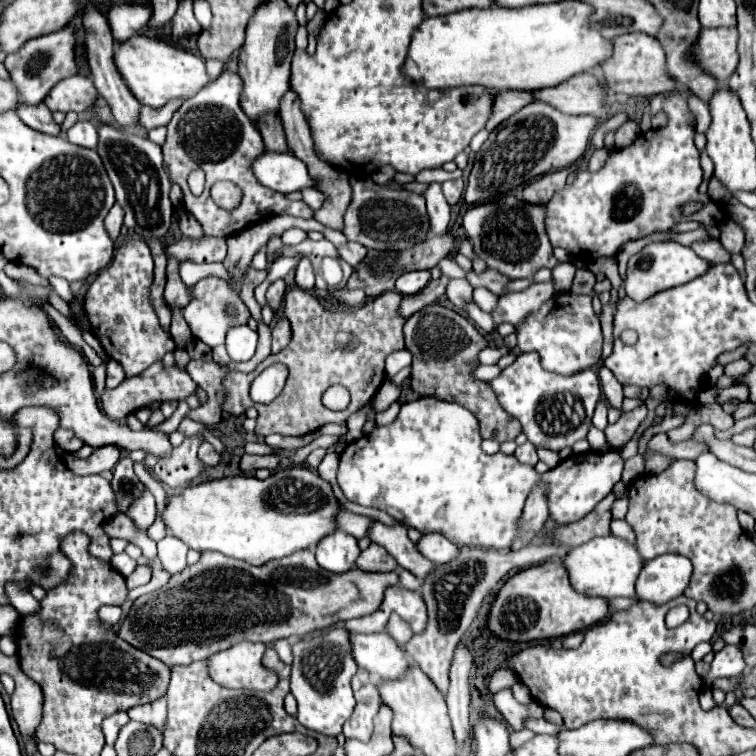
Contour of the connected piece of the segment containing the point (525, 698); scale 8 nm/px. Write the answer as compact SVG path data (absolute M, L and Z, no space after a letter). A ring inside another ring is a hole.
M516 682L516 684L512 686L512 694L514 694L514 698L516 698L520 704L530 704L530 702L532 702L532 696L530 696L528 688L526 688L524 684L520 684L520 682Z

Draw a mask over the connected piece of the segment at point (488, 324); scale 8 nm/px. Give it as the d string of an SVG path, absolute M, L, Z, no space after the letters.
M474 300L466 302L464 312L466 312L466 316L468 316L478 328L482 328L484 332L492 332L492 330L494 330L494 328L492 328L492 318L490 318L488 314L484 314L484 312L478 308L478 304L476 304Z

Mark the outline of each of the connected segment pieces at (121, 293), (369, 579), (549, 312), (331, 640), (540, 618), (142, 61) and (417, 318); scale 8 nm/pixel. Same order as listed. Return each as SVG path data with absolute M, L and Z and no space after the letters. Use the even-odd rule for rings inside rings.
M128 238L128 240L124 240L116 248L114 260L106 268L100 270L100 274L88 286L88 292L84 296L84 316L86 316L86 320L88 320L90 328L92 328L92 334L100 340L104 352L124 368L126 378L138 376L150 364L162 360L168 350L174 350L176 348L174 346L174 340L170 338L170 334L160 328L158 316L156 316L154 306L150 302L150 286L152 286L152 280L154 280L154 262L152 262L148 244L144 240Z
M310 550L296 552L282 560L270 560L264 566L252 566L248 562L218 552L202 552L200 560L194 566L188 566L184 572L174 574L164 588L156 590L154 594L144 594L136 598L136 602L130 608L130 614L124 618L120 626L118 636L168 666L174 664L184 666L196 660L206 660L208 656L220 650L228 650L230 646L242 640L270 644L276 638L284 636L284 628L290 622L308 622L308 620L320 622L322 618L328 616L338 616L340 622L340 620L368 616L380 608L384 600L384 592L390 586L398 586L396 572L380 574L380 572L362 572L354 568L344 574L332 574L322 570L316 564L314 554ZM246 600L264 600L272 604L250 604L250 602L246 604Z
M556 294L542 304L538 312L528 314L516 324L516 338L520 352L538 352L546 370L558 374L576 374L580 370L600 364L602 358L602 330L600 320L592 310L592 296L584 294Z
M332 630L320 638L300 640L292 646L294 662L292 662L292 694L298 702L298 722L308 730L322 732L328 736L338 736L342 732L342 724L352 716L354 696L350 688L350 678L356 674L358 666L352 658L350 640L346 630Z
M544 562L538 566L530 566L514 574L496 596L488 626L490 630L512 642L534 642L534 640L552 640L562 638L574 632L582 632L598 622L602 622L608 614L608 600L602 596L588 596L572 588L568 570L562 562Z
M142 34L132 36L120 44L120 48L114 52L114 58L120 74L140 104L148 104L152 108L162 108L170 100L190 100L210 82L206 64L198 54L176 50L160 38L148 38Z
M428 304L420 312L412 314L404 324L406 348L414 354L412 360L412 390L422 396L434 396L438 400L456 402L468 408L480 422L482 438L496 442L514 440L522 426L518 420L508 416L496 400L496 394L486 382L478 382L470 376L470 370L476 366L476 356L486 348L486 338L468 322L466 316L450 310L446 306Z

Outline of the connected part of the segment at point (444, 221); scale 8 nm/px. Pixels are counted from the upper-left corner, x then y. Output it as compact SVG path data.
M430 184L424 192L426 204L428 204L428 218L430 218L430 234L444 236L448 222L450 222L450 206L444 200L444 194L440 190L440 184Z

